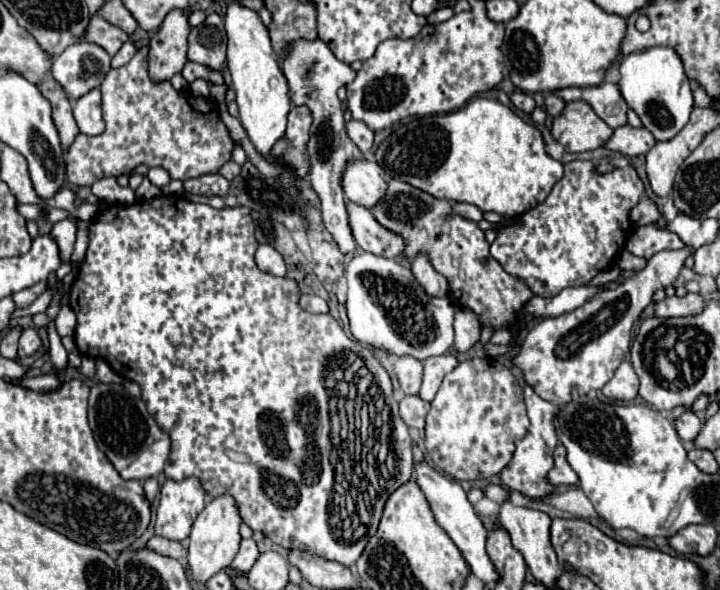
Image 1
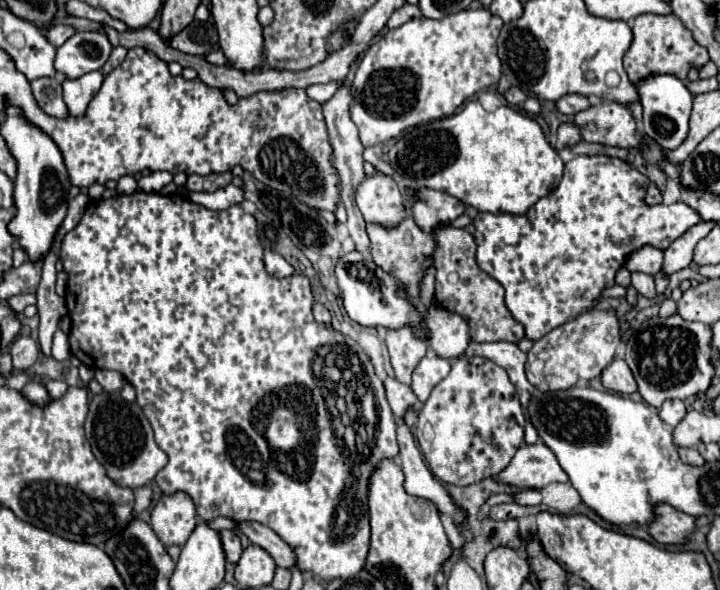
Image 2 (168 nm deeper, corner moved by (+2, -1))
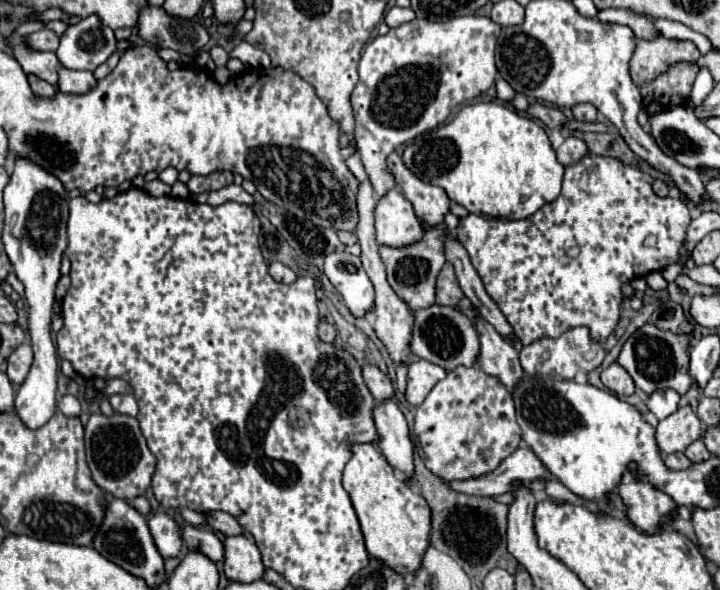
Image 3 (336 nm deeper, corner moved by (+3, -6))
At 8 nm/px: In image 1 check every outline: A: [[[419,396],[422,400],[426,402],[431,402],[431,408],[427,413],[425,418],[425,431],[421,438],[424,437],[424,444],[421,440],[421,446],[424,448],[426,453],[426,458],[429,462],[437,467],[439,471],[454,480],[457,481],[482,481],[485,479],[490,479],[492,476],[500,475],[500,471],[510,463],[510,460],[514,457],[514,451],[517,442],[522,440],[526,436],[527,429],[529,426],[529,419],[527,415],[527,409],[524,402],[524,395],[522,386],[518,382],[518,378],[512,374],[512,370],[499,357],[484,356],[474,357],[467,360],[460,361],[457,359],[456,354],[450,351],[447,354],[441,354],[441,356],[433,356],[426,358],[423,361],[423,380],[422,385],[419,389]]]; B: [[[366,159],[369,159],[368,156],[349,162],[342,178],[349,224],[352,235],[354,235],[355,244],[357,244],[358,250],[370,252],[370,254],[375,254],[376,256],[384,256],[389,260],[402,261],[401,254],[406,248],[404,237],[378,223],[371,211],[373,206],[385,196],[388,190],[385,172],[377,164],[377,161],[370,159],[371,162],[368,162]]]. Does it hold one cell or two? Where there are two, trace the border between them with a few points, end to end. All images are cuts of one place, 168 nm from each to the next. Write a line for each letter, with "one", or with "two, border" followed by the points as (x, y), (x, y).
A: two, border (459, 363), (442, 379), (431, 402)
B: two, border (346, 201), (353, 201), (370, 209)

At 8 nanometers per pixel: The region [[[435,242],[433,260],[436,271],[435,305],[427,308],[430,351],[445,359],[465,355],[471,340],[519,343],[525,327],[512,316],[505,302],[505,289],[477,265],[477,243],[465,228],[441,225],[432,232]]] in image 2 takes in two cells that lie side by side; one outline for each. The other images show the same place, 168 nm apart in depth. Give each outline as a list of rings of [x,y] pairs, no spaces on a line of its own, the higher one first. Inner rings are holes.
[[[441,225],[432,232],[435,242],[433,260],[436,271],[435,304],[467,321],[471,340],[476,342],[509,341],[519,343],[525,327],[512,316],[505,302],[505,289],[477,265],[477,243],[465,228]]]
[[[437,304],[427,308],[430,351],[445,359],[456,359],[465,355],[471,342],[470,329],[464,317],[451,313]]]

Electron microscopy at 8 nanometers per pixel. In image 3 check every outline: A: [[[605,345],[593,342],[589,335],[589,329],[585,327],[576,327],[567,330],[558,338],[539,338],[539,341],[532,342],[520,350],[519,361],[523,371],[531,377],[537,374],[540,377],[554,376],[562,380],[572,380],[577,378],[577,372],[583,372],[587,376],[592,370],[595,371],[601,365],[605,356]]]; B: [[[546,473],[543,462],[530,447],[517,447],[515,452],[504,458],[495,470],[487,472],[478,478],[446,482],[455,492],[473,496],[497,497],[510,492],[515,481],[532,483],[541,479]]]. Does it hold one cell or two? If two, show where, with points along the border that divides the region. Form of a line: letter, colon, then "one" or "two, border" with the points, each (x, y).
A: one
B: one

